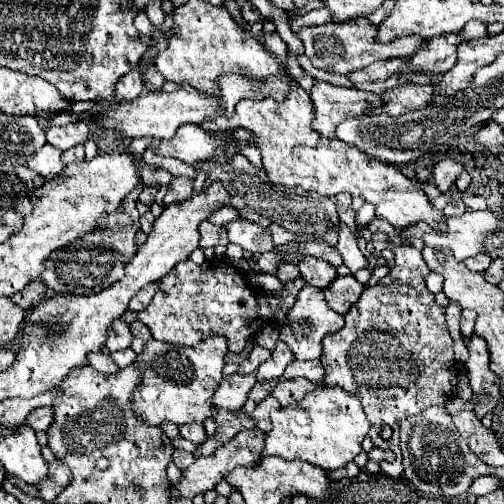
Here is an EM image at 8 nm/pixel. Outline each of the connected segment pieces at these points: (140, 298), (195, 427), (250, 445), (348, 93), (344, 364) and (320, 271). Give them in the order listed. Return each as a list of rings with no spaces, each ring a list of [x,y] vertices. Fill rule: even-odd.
[[[153,282],[153,284],[149,284],[147,288],[143,288],[133,300],[131,300],[131,304],[129,304],[129,310],[131,312],[139,312],[139,310],[145,310],[147,306],[149,306],[149,302],[153,300],[153,296],[155,296],[155,292],[157,292],[157,288],[159,288],[159,282]]]
[[[185,424],[185,426],[179,426],[179,434],[193,442],[193,444],[203,444],[207,440],[207,434],[205,434],[205,428],[203,424]]]
[[[251,428],[247,432],[239,432],[239,436],[229,440],[227,444],[223,444],[223,448],[219,448],[213,456],[195,458],[195,462],[183,472],[183,480],[177,486],[171,486],[171,494],[173,496],[195,498],[197,494],[205,494],[207,490],[213,490],[215,484],[219,484],[223,478],[227,478],[231,474],[231,470],[235,470],[237,466],[255,468],[261,462],[263,444],[265,444],[265,432],[261,432],[259,428]]]
[[[315,82],[313,90],[311,90],[311,100],[313,100],[313,112],[315,112],[315,120],[313,120],[313,128],[317,132],[321,132],[327,138],[335,138],[335,126],[345,120],[345,118],[353,118],[353,116],[361,116],[367,108],[367,94],[371,92],[363,92],[357,88],[345,88],[345,86],[333,86],[329,82]]]
[[[385,244],[395,254],[395,266],[391,268],[395,282],[365,288],[359,302],[345,314],[343,330],[323,340],[321,362],[327,372],[327,386],[341,386],[347,392],[355,392],[363,402],[363,410],[371,422],[369,438],[373,444],[395,454],[393,462],[381,462],[381,472],[389,478],[401,478],[403,464],[397,422],[429,406],[445,406],[453,397],[455,388],[451,381],[457,370],[453,339],[445,324],[445,308],[435,302],[435,296],[425,286],[425,278],[431,272],[429,266],[415,246]],[[383,424],[393,428],[391,440],[381,438]]]
[[[311,256],[303,258],[299,262],[299,272],[307,284],[321,288],[321,290],[329,288],[331,282],[337,278],[337,272],[331,264],[327,264],[325,260],[319,260],[319,258],[311,258]]]

